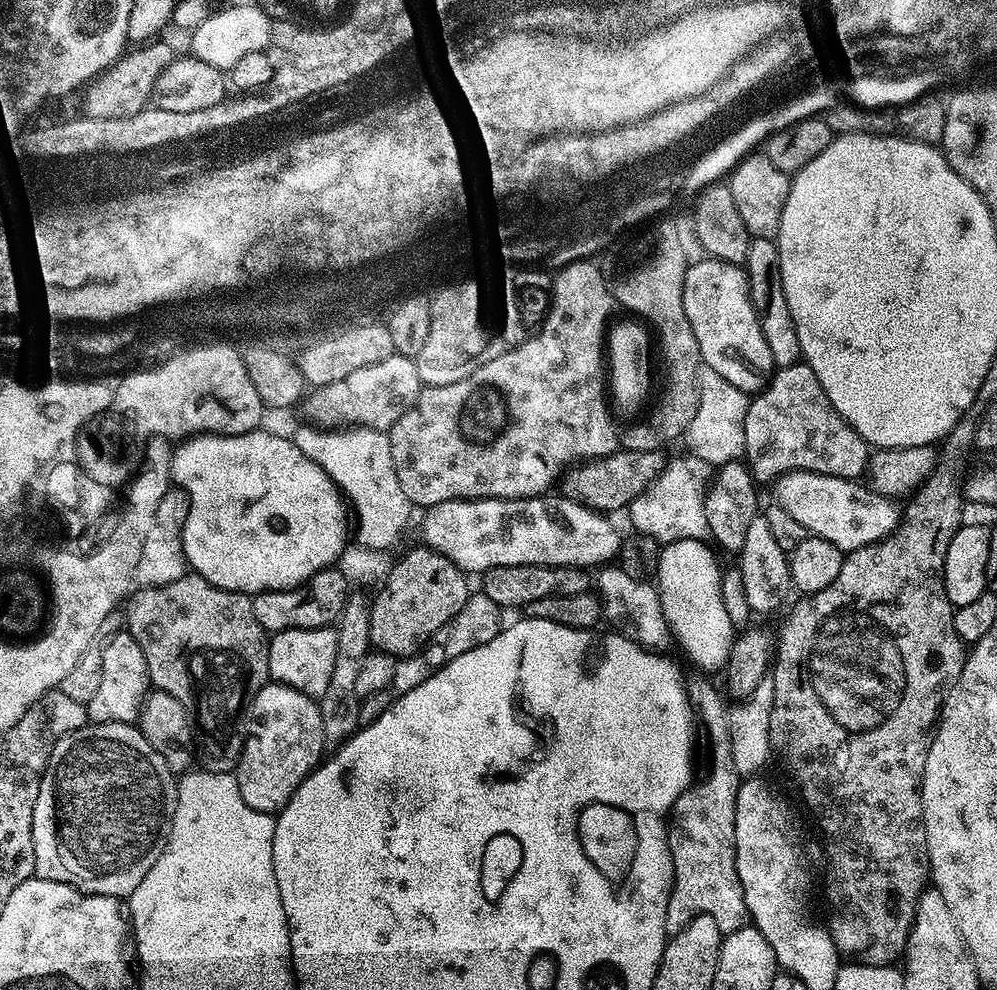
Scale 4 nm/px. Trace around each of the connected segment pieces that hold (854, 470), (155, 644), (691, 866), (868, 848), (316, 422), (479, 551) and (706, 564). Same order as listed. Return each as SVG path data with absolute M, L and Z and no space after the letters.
M806 363L776 368L768 385L749 399L743 459L753 480L775 481L785 472L817 472L859 481L868 467L870 446L834 410L818 374Z
M185 574L178 582L153 588L137 587L126 600L126 630L142 646L146 654L148 679L153 689L178 698L178 702L188 700L188 680L184 680L184 648L196 648L196 644L220 644L220 648L244 648L248 652L248 664L252 664L252 688L262 690L269 683L268 641L269 633L254 618L252 596L242 592L222 590L206 578L195 574Z
M696 680L690 684L690 699L703 735L704 732L708 735L712 761L708 764L708 777L701 784L693 783L679 796L666 821L668 845L674 862L672 893L666 906L669 937L677 936L694 916L702 914L710 914L710 918L718 922L722 934L745 927L750 920L736 869L734 838L734 806L738 802L742 778L734 767L734 754L730 750L730 704L725 693L721 689L720 692L708 680Z
M969 414L963 416L954 426L954 430L950 430L950 434L945 436L942 441L942 451L939 453L936 461L936 467L932 470L932 475L927 481L916 489L914 495L907 501L908 504L902 508L903 515L906 517L901 519L897 524L895 532L889 533L884 539L879 540L876 544L867 544L858 550L847 553L844 557L844 565L842 570L838 570L838 578L834 578L834 582L830 582L830 586L826 586L826 590L818 590L817 592L807 593L800 601L787 609L788 617L784 620L784 625L780 628L779 638L774 644L774 663L770 668L770 675L774 680L774 706L770 710L770 746L772 747L772 756L780 759L784 763L786 771L792 775L792 780L796 783L796 788L800 791L800 796L804 799L806 807L812 811L812 816L816 819L816 824L820 827L820 832L824 835L824 856L828 859L828 869L824 872L824 896L828 899L828 920L826 919L826 927L834 946L840 951L841 957L847 958L849 961L857 964L883 964L891 965L893 962L901 959L902 953L908 947L908 935L912 929L912 923L916 917L916 907L920 901L920 895L926 891L926 885L930 880L930 869L928 867L928 847L926 846L926 830L924 829L924 821L922 819L924 811L922 810L922 798L920 797L920 784L924 780L924 771L926 770L926 758L928 757L928 748L932 745L932 737L934 729L938 723L938 717L946 695L946 689L955 684L956 679L962 674L962 666L964 665L964 657L966 655L966 645L962 638L958 638L958 630L954 630L954 609L950 598L946 598L946 586L944 585L944 559L946 558L946 550L950 546L950 538L954 538L954 534L958 534L961 524L965 523L964 507L966 501L962 495L962 488L958 481L965 475L964 467L967 466L968 451L976 448L976 439L974 438L974 430L976 429L976 416Z
M393 354L386 362L374 362L374 366L362 366L354 374L346 374L338 382L307 393L303 401L304 416L309 425L320 430L347 430L373 428L387 432L398 422L400 415L418 398L422 385L418 378L415 359Z
M545 494L542 496L531 496L525 500L451 500L450 502L438 502L432 508L423 513L424 525L421 526L420 532L424 535L423 543L431 548L434 552L441 552L446 558L450 558L458 567L463 568L465 573L483 574L488 572L494 566L574 566L585 570L595 569L597 566L607 565L609 562L617 559L620 551L621 533L616 533L616 528L611 524L607 515L593 512L590 508L583 508L578 502L568 500L562 494Z
M679 540L660 549L659 571L672 584L672 596L665 595L664 617L668 619L671 635L676 636L680 648L700 668L723 669L732 649L734 629L730 614L722 604L720 577L722 568L716 565L709 545L703 540Z

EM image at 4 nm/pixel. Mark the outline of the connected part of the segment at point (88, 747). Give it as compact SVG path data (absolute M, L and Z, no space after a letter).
M89 723L66 734L50 754L38 802L34 803L35 875L41 880L68 884L85 896L131 896L150 866L158 862L158 854L162 854L172 833L177 783L172 768L146 742L136 724Z

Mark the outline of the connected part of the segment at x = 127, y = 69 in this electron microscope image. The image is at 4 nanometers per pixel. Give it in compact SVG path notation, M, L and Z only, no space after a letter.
M157 38L125 51L119 60L115 60L99 76L88 81L82 92L83 115L92 118L121 118L137 114L143 108L149 107L151 100L148 99L156 92L156 79L173 59L174 51L172 52L171 46L164 41L164 38Z

